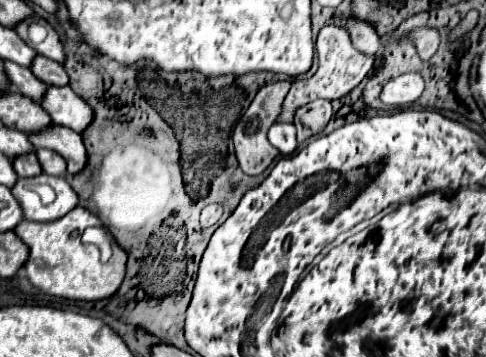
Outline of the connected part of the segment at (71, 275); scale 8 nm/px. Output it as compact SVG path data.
M80 205L64 215L64 219L56 219L56 223L20 223L20 227L16 227L16 235L30 249L28 261L24 265L30 283L48 295L66 299L96 301L110 297L124 279L126 253L116 243L112 243L112 257L110 261L102 263L98 249L80 241L82 231L96 223L100 223L100 219Z

